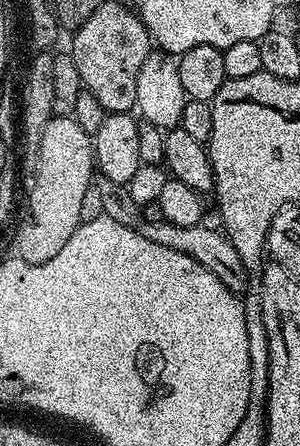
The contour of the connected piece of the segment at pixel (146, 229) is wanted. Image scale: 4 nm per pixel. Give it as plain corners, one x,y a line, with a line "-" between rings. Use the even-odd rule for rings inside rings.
100,174
95,177
94,186
100,194
103,217
115,220
118,224
123,224
131,230
139,230
142,236
146,236
146,240
154,240
154,244
158,244
162,248
174,248
174,252
182,252
186,256
198,260
198,264
202,264
202,268
214,272
214,276
218,276
218,280
222,280
224,287
234,291
237,296
243,295
247,291
248,273
242,264
242,256
238,256
237,249
234,248
234,244
230,244
223,229
217,228
215,225
213,225
214,227
208,226
209,224
178,228
178,224
170,224
165,221
159,222
155,226
144,218
143,207
135,204
125,183
112,181
109,177

